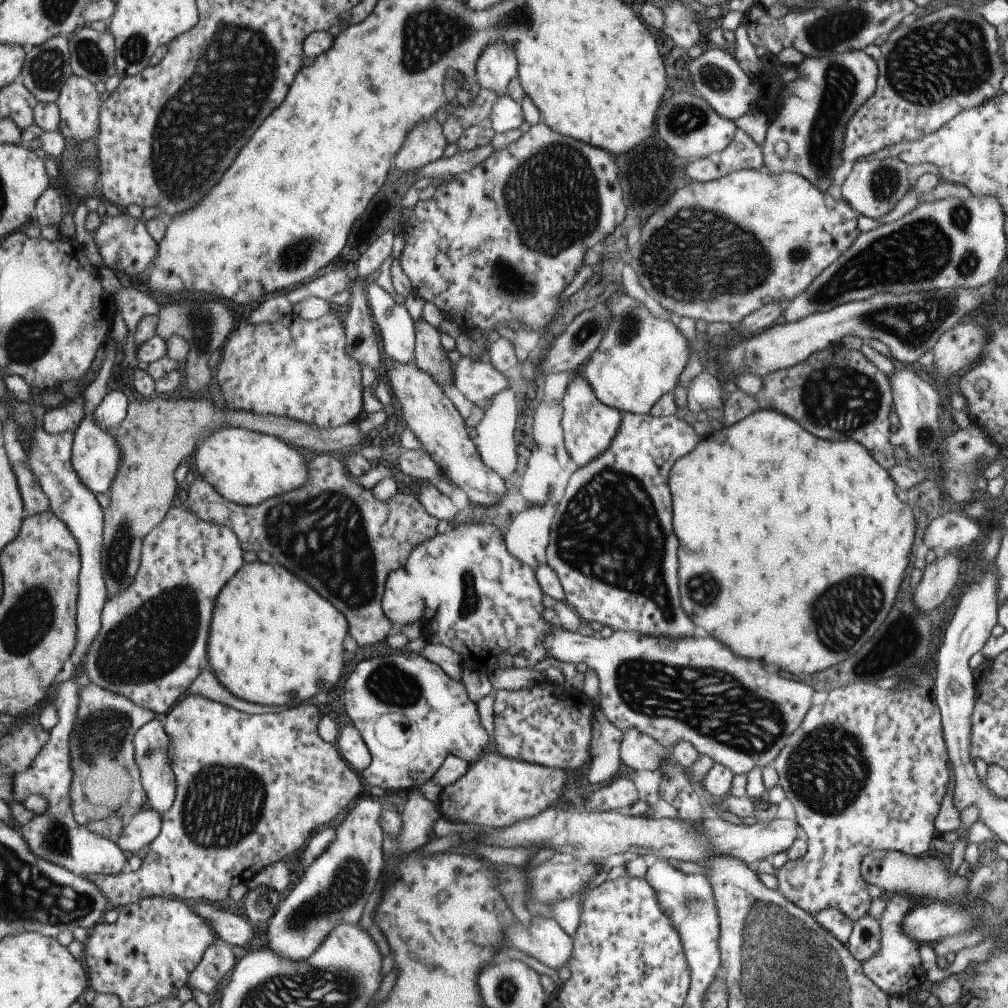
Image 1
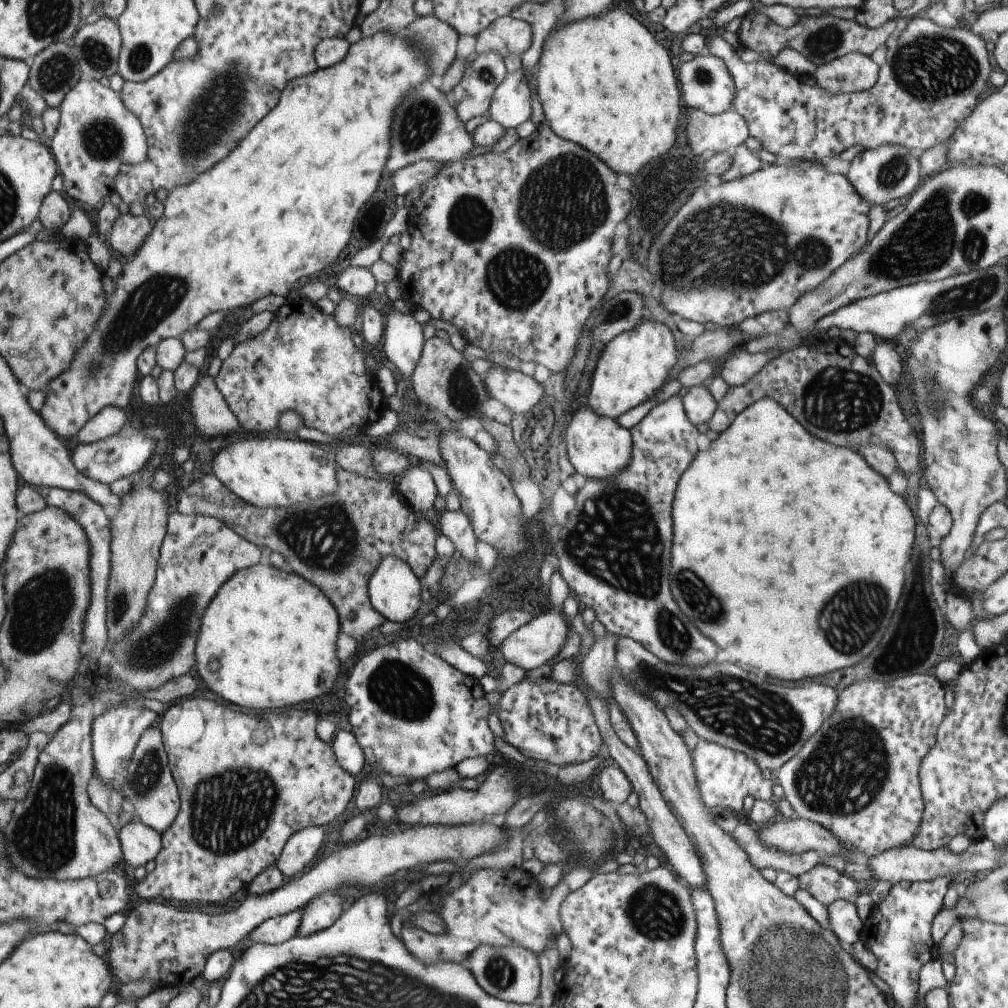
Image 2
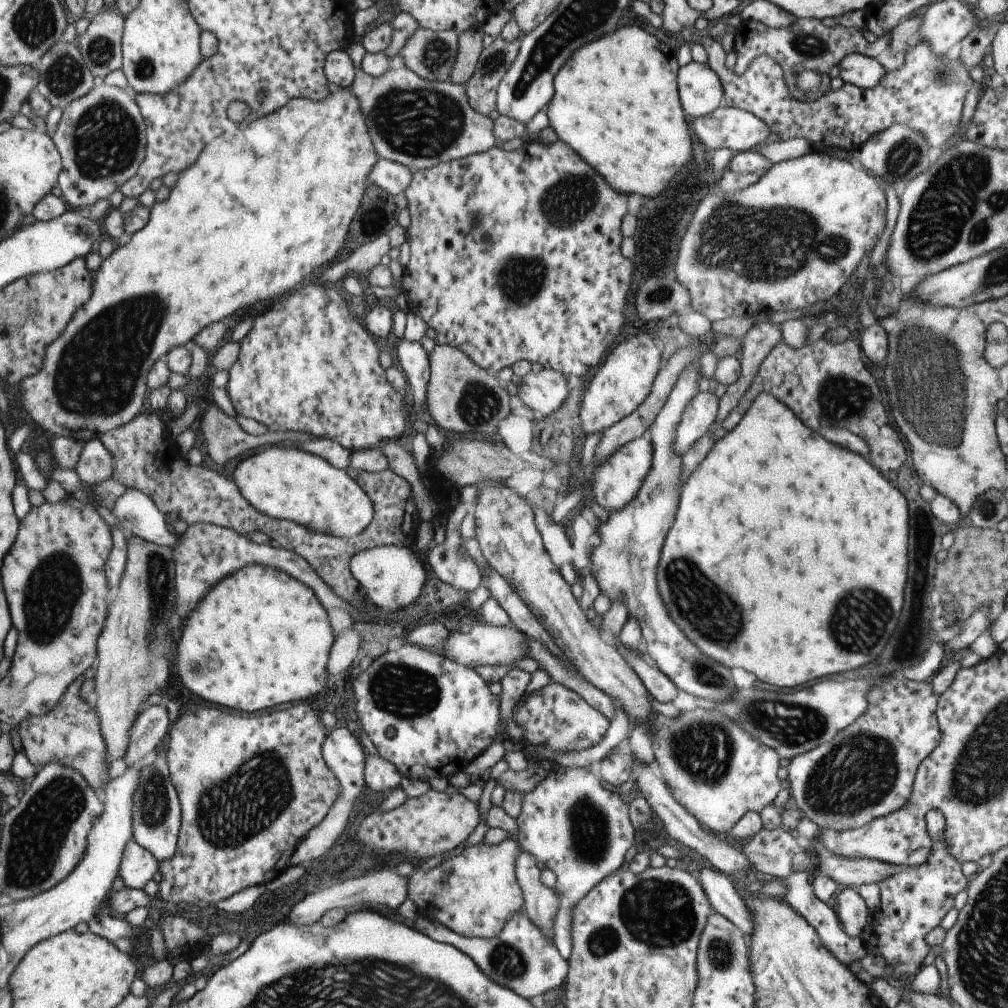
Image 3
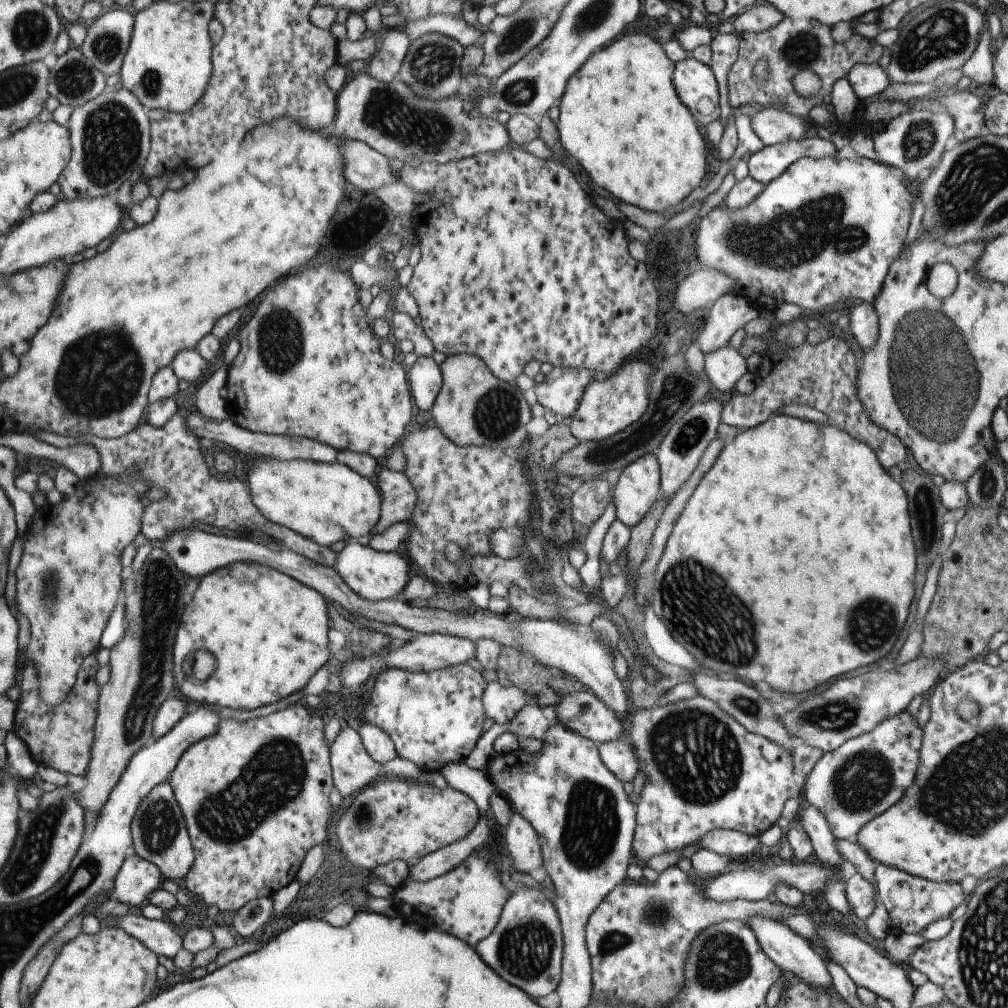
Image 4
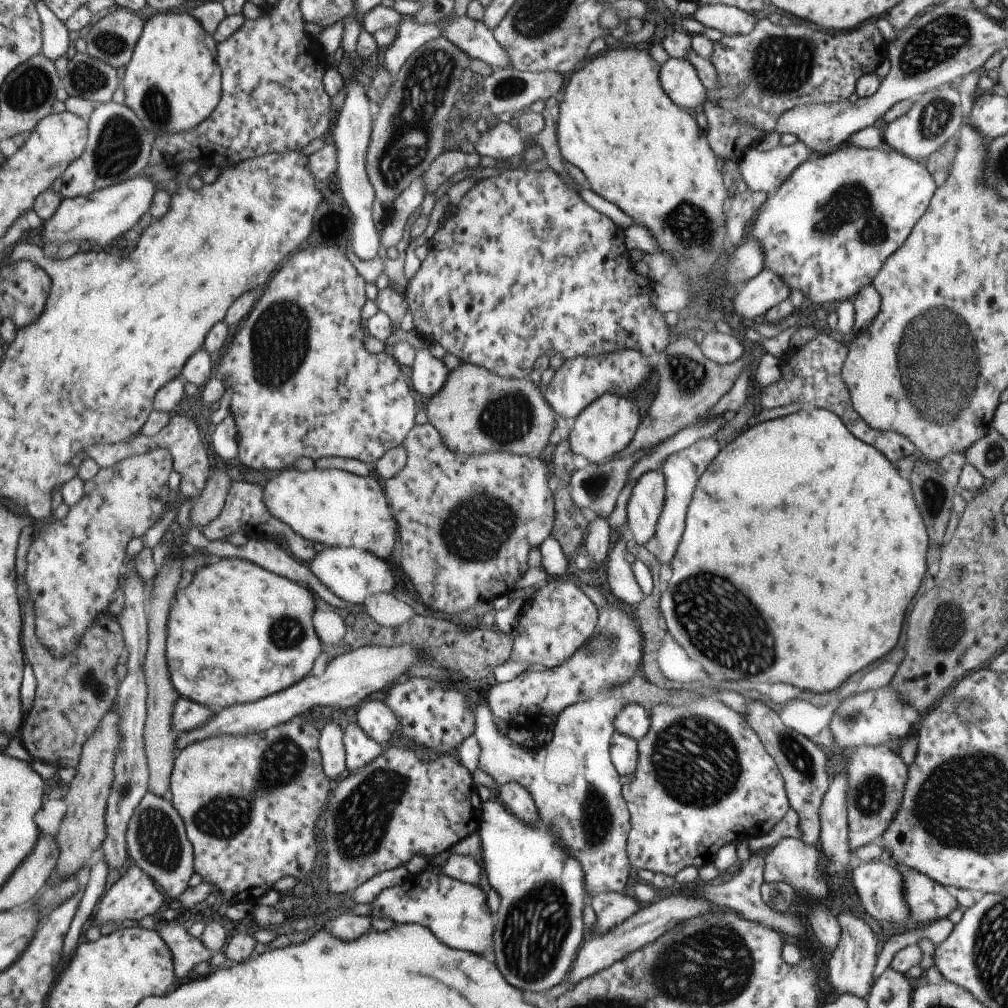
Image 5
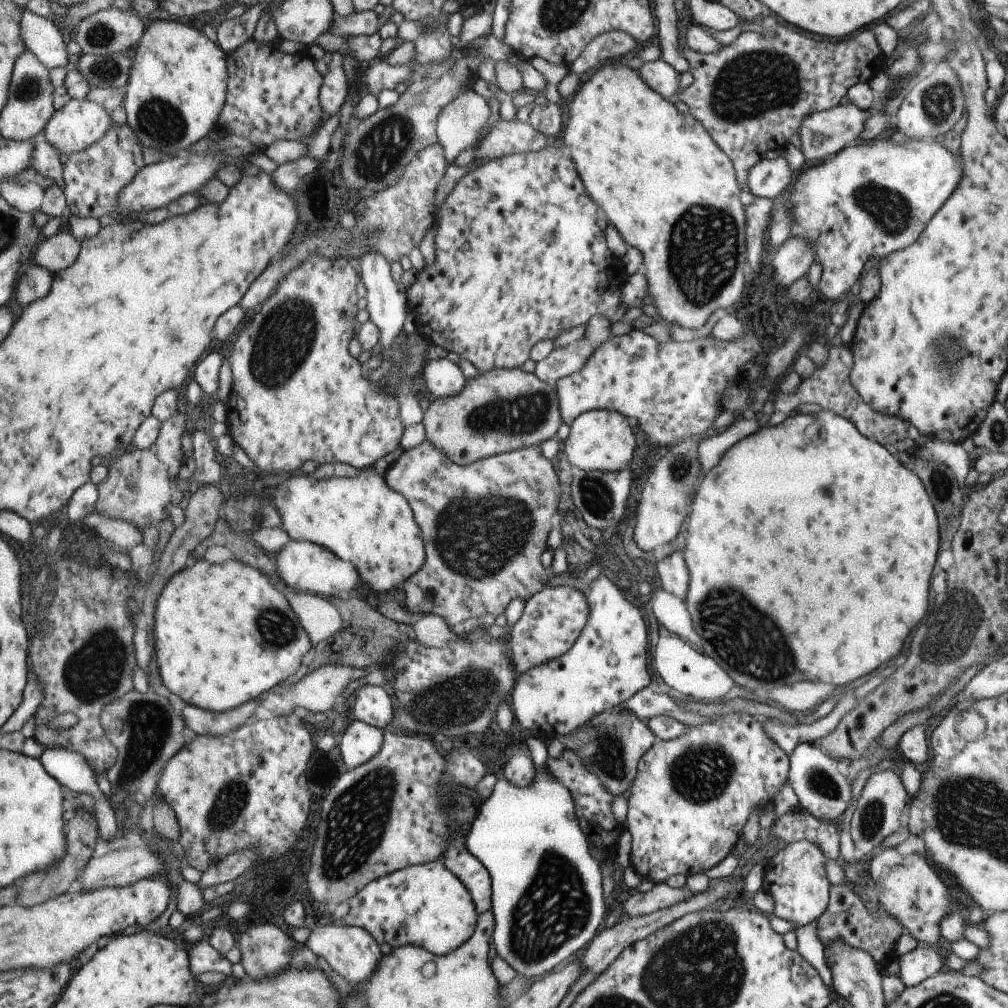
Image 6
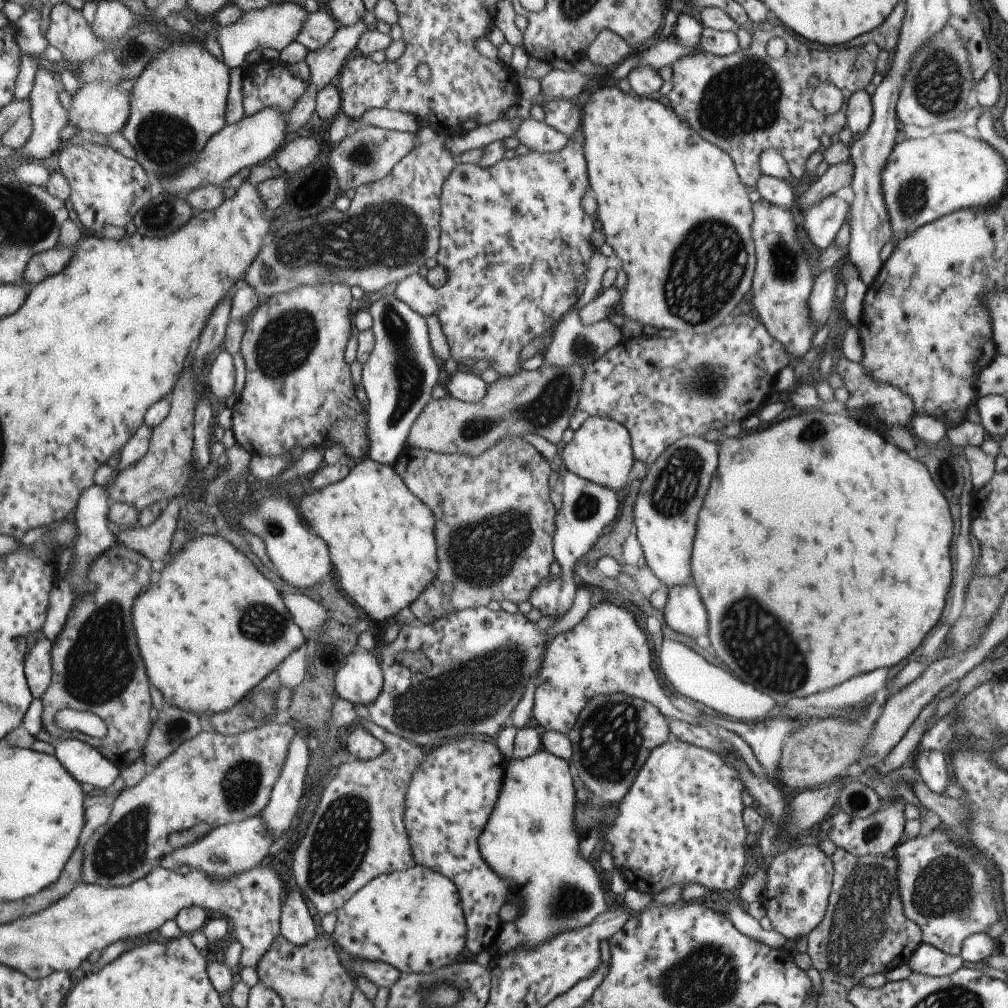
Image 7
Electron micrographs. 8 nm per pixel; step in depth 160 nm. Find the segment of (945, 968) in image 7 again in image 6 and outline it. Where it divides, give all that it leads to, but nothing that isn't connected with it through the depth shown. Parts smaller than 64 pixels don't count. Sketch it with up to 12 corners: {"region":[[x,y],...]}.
{"region":[[918,944],[897,957],[898,978],[916,986],[944,970],[944,958]]}

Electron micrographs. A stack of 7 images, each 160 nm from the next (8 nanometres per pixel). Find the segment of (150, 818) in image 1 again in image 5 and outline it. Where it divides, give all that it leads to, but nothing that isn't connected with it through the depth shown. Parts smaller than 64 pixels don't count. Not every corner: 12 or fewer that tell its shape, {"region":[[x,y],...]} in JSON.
{"region":[[136,865],[103,894],[93,927],[138,925],[163,896]]}

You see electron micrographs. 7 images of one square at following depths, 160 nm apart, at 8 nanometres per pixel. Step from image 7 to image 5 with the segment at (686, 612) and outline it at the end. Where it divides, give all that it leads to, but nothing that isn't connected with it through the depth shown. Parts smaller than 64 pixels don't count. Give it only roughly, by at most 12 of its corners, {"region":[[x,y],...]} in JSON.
{"region":[[699,439],[661,465],[654,534],[660,566],[675,554],[693,488],[721,447]]}

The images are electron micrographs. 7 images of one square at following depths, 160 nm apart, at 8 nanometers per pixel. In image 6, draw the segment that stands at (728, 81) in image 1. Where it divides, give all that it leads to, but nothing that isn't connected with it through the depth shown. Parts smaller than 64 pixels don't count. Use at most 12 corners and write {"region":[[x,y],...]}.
{"region":[[662,59],[637,72],[643,84],[674,100],[679,73]]}

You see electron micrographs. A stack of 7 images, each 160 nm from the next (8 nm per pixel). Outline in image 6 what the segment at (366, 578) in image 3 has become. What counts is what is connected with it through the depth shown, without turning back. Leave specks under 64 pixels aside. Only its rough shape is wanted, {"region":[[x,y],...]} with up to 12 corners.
{"region":[[290,539],[273,561],[295,592],[339,597],[363,586],[349,562]]}

